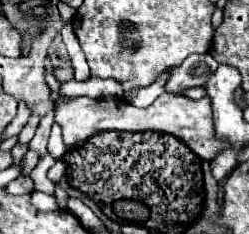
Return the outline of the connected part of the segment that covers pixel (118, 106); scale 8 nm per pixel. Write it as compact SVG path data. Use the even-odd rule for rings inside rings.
M167 95L155 99L147 109L137 109L127 101L121 99L89 99L89 97L57 97L57 109L55 109L55 123L63 129L63 141L69 149L79 147L85 143L91 135L99 131L159 131L169 133L181 139L193 153L197 153L203 159L211 159L219 149L225 147L225 143L215 139L213 131L213 119L211 119L211 105L209 97L203 99L189 99L185 95Z

